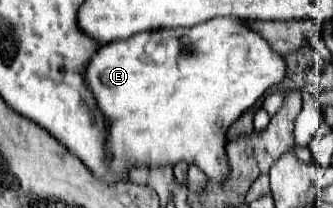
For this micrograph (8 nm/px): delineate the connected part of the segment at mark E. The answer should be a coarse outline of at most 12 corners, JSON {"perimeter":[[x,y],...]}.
{"perimeter":[[240,17],[108,43],[112,169],[194,163],[288,71]]}

